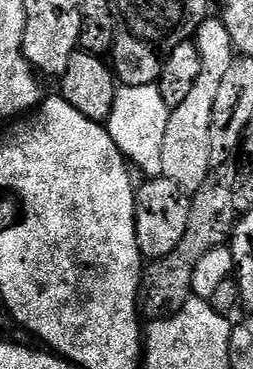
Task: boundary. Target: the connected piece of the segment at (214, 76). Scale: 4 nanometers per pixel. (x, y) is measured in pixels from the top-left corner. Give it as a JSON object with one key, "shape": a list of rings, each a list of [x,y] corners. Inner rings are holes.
{"shape":[[[207,19],[202,23],[197,28],[195,44],[201,55],[203,71],[199,71],[199,80],[195,82],[191,95],[187,95],[187,99],[183,99],[179,107],[171,110],[167,123],[167,135],[163,135],[163,175],[190,195],[199,187],[203,187],[203,179],[207,179],[215,161],[211,151],[211,111],[215,111],[215,95],[219,95],[219,85],[223,83],[223,75],[227,75],[227,67],[231,67],[235,56],[231,35],[224,21],[220,19]]]}

